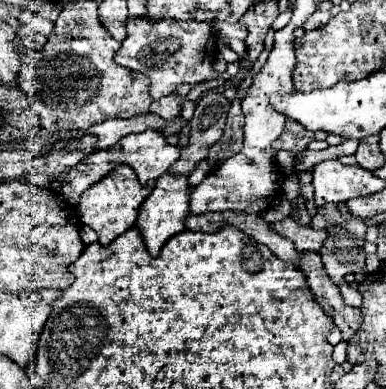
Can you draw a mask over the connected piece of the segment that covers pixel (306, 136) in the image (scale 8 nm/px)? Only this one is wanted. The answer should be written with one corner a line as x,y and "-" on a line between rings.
288,118
282,136
274,142
274,148
276,150
292,150
294,154
298,154
298,152
306,150
312,140
324,140
324,134
302,130
302,126
298,126
298,122
290,122
290,118

